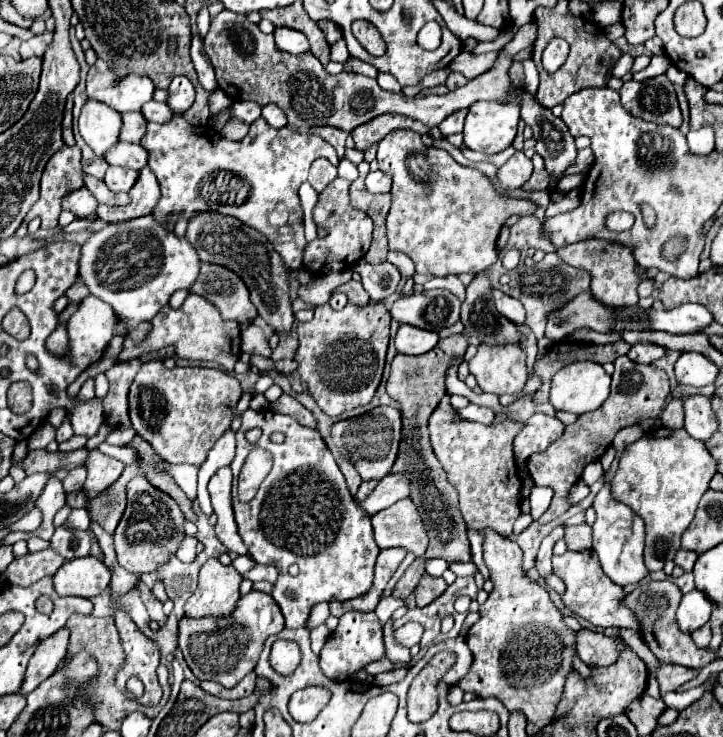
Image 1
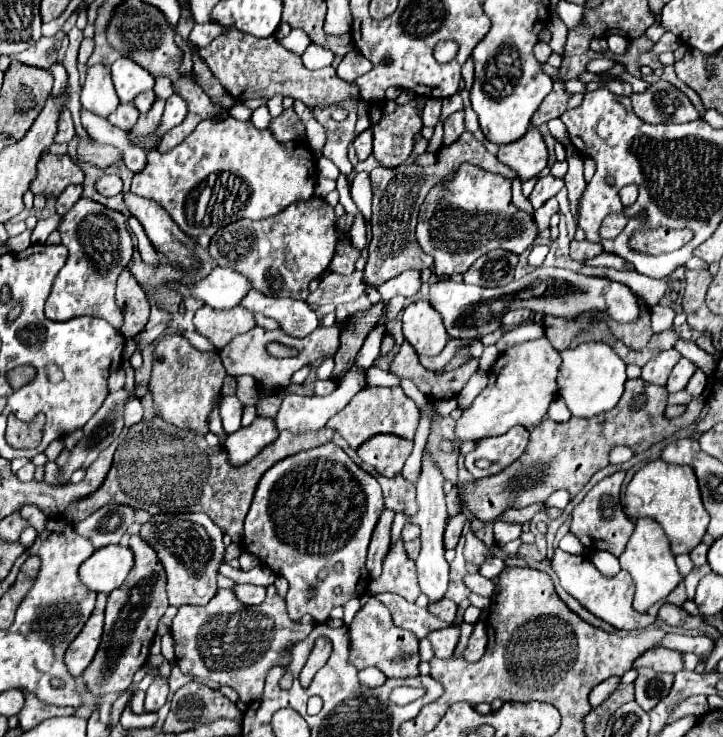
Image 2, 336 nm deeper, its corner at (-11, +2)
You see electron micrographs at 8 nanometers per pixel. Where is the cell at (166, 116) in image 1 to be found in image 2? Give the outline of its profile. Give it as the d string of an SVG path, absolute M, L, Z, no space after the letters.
M148 90L148 92L144 92L144 94L138 94L136 100L134 100L136 108L138 108L142 114L148 112L148 110L154 106L154 102L156 102L156 94L154 94L154 90Z

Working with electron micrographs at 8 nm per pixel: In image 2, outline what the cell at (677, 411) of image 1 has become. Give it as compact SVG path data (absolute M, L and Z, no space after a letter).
M698 370L698 372L690 378L690 382L688 382L688 386L686 386L686 392L688 392L690 396L698 398L698 396L704 392L704 388L706 388L706 374L704 374L702 370Z

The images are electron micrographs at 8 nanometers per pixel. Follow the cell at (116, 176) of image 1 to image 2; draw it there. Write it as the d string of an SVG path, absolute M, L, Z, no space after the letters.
M110 174L110 176L102 176L98 182L96 182L98 190L104 194L104 196L116 196L122 192L122 180L118 174Z

